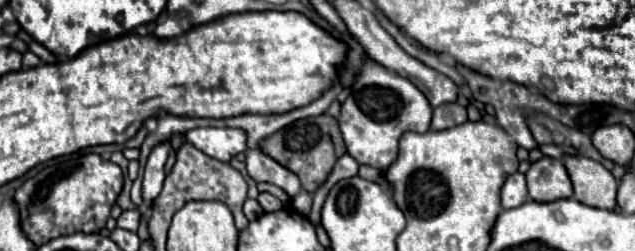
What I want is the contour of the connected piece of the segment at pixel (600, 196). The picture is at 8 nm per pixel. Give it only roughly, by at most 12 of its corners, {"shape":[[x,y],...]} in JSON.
{"shape":[[566,155],[574,199],[616,209],[618,181],[588,157]]}

